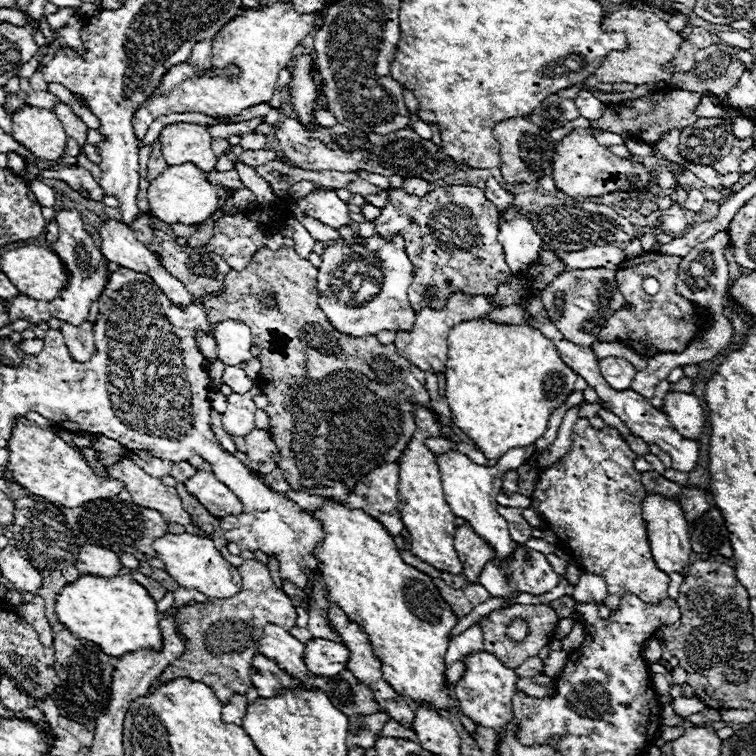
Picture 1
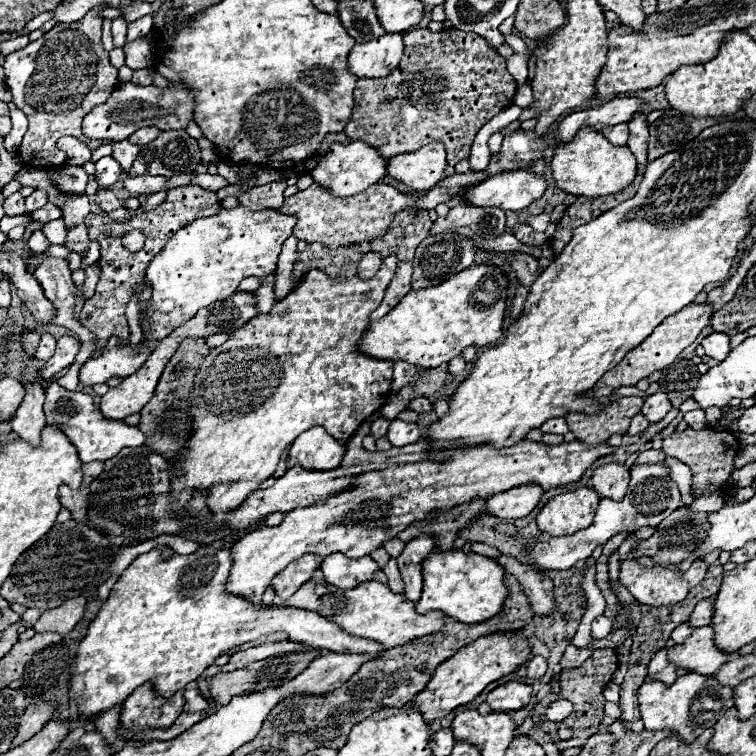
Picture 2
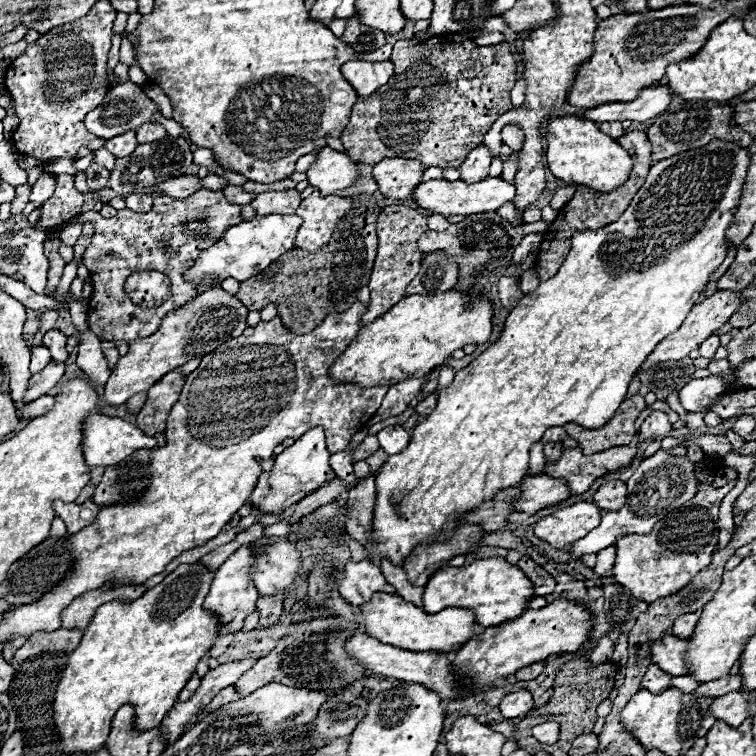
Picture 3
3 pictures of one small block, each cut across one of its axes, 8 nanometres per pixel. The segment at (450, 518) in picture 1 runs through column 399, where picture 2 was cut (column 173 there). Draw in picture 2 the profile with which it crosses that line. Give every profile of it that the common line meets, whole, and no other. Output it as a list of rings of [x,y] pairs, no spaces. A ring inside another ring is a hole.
[[[398,256],[384,258],[380,270],[370,280],[360,276],[330,278],[326,272],[314,268],[284,300],[276,302],[270,312],[250,318],[222,346],[208,354],[190,394],[194,434],[188,442],[188,452],[170,460],[180,470],[180,480],[172,486],[172,494],[176,496],[174,512],[182,508],[192,492],[208,490],[208,508],[214,520],[220,522],[224,518],[222,514],[238,508],[262,480],[274,474],[282,452],[302,432],[318,424],[336,440],[346,442],[368,416],[386,404],[392,384],[392,362],[366,356],[356,348],[368,330],[372,310],[380,306],[380,298],[384,298],[384,290],[394,278],[396,266]]]

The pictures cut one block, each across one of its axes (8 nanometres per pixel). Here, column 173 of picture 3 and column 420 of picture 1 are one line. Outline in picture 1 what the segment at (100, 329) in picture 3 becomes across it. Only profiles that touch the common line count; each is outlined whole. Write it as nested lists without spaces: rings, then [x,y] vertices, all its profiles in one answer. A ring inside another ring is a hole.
[[[444,186],[432,190],[424,198],[410,196],[402,188],[396,188],[390,192],[388,204],[372,224],[380,238],[402,236],[406,242],[408,258],[414,264],[414,282],[408,290],[414,312],[426,306],[442,310],[450,294],[458,290],[466,294],[494,296],[498,286],[508,282],[510,270],[498,242],[498,210],[476,186]],[[426,284],[438,288],[438,296],[444,298],[444,304],[430,304],[422,296]]]

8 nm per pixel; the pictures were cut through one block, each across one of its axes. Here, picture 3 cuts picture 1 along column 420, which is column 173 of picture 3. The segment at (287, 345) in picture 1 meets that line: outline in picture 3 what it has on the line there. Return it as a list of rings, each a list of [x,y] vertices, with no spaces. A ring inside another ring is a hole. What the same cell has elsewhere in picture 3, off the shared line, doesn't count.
[[[176,368],[172,370],[172,374],[166,374],[160,382],[156,382],[148,390],[148,400],[136,420],[138,428],[146,436],[154,436],[166,430],[168,412],[176,404],[176,398],[180,396],[182,386],[184,386],[184,376],[180,374],[180,368]]]

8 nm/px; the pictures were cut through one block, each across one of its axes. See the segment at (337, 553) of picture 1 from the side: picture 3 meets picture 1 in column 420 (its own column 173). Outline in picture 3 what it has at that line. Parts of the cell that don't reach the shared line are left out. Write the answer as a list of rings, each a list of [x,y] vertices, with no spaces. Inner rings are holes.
[[[182,564],[182,566],[178,566],[172,574],[168,574],[168,576],[164,578],[164,582],[160,582],[160,584],[154,586],[154,588],[150,588],[150,590],[148,590],[146,594],[142,594],[138,600],[134,600],[134,602],[130,602],[130,604],[122,604],[122,602],[114,600],[114,602],[102,604],[102,606],[96,610],[96,614],[94,614],[90,626],[84,630],[82,642],[80,642],[78,648],[70,654],[68,664],[66,664],[66,668],[64,668],[64,674],[62,674],[62,678],[60,678],[58,686],[56,686],[56,694],[54,694],[54,724],[56,724],[58,734],[60,734],[60,750],[68,750],[68,754],[98,754],[100,748],[104,746],[108,734],[110,734],[110,722],[112,722],[114,714],[116,714],[118,708],[124,706],[124,704],[132,704],[132,706],[134,706],[134,714],[136,714],[134,726],[136,726],[136,730],[152,730],[152,726],[160,726],[160,722],[164,720],[164,716],[168,714],[168,710],[176,704],[176,698],[178,698],[180,690],[186,686],[186,682],[188,682],[188,678],[192,676],[192,672],[196,672],[198,660],[212,648],[212,644],[214,644],[216,638],[218,638],[218,630],[220,630],[218,618],[202,608],[202,602],[204,602],[204,598],[206,598],[206,594],[208,594],[208,588],[210,588],[212,578],[214,578],[214,572],[206,570],[206,568],[200,566],[200,564]]]

